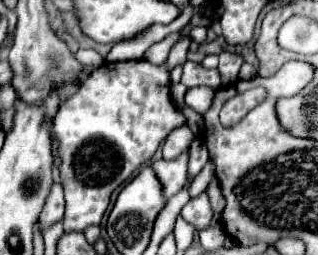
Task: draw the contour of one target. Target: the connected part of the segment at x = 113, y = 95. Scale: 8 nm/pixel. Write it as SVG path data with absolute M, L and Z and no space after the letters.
M181 39L179 43L173 45L169 59L165 65L157 67L151 65L149 61L123 61L123 63L103 63L99 69L95 69L81 85L79 93L73 95L67 103L61 105L59 113L55 115L55 135L59 139L59 155L63 159L59 171L63 179L63 189L65 189L65 219L63 227L65 231L79 231L83 233L85 227L89 225L99 225L105 209L109 205L109 197L119 187L123 181L127 181L141 165L151 161L155 155L159 143L179 125L185 123L183 113L171 103L171 83L169 83L169 71L187 61L187 51L189 51L189 39Z

